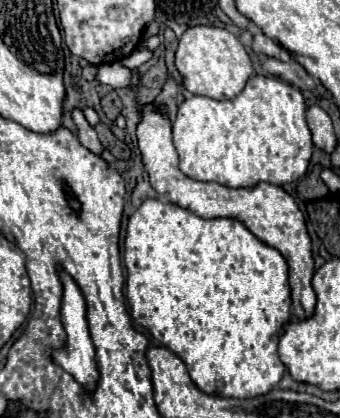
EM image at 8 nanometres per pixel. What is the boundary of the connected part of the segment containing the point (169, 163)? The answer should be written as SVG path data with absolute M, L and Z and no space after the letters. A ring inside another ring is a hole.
M146 104L140 108L140 122L136 128L138 148L142 154L144 168L150 176L152 188L158 192L160 198L194 212L200 218L236 218L240 220L258 240L276 248L288 262L290 268L290 290L292 290L292 306L296 318L308 318L314 312L316 294L312 290L312 274L314 274L314 260L312 260L312 244L306 232L304 216L294 202L294 198L284 192L280 186L260 182L252 188L228 188L216 182L198 182L184 176L178 168L178 154L172 144L172 124L166 114L164 104Z

